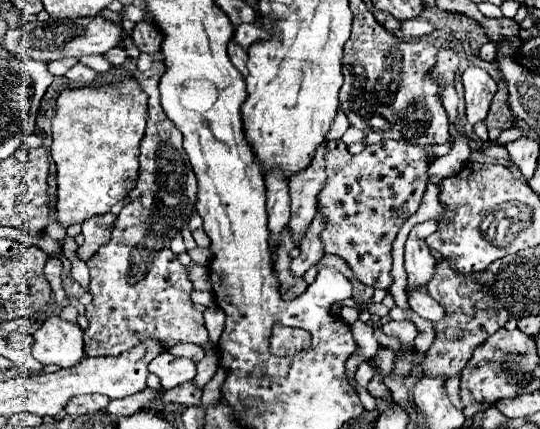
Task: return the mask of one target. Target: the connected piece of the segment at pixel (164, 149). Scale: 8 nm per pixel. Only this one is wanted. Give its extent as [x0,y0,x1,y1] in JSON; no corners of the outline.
[84,51,209,355]

